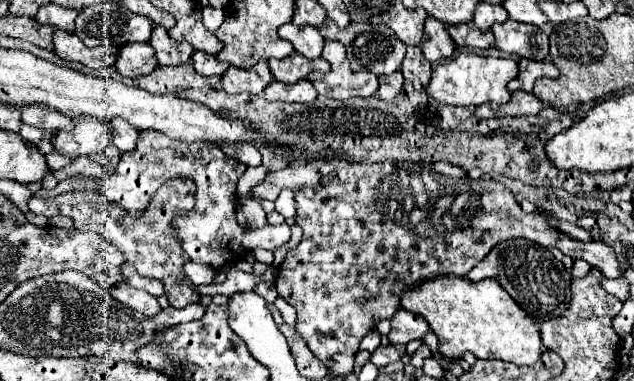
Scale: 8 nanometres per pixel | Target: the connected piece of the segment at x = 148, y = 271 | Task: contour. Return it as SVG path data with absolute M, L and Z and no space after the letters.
M173 178L165 182L153 200L149 202L149 208L133 220L119 204L107 200L103 192L67 192L59 194L55 198L31 198L29 200L29 210L41 216L69 216L73 220L73 226L79 232L95 232L109 240L113 246L117 246L123 254L125 260L135 266L135 270L141 276L147 278L157 278L165 286L165 296L169 298L169 304L173 308L185 308L187 304L193 304L199 300L199 292L195 290L195 284L185 276L183 266L189 262L187 252L181 248L179 240L171 232L171 220L179 212L187 212L195 206L195 184L189 178Z

